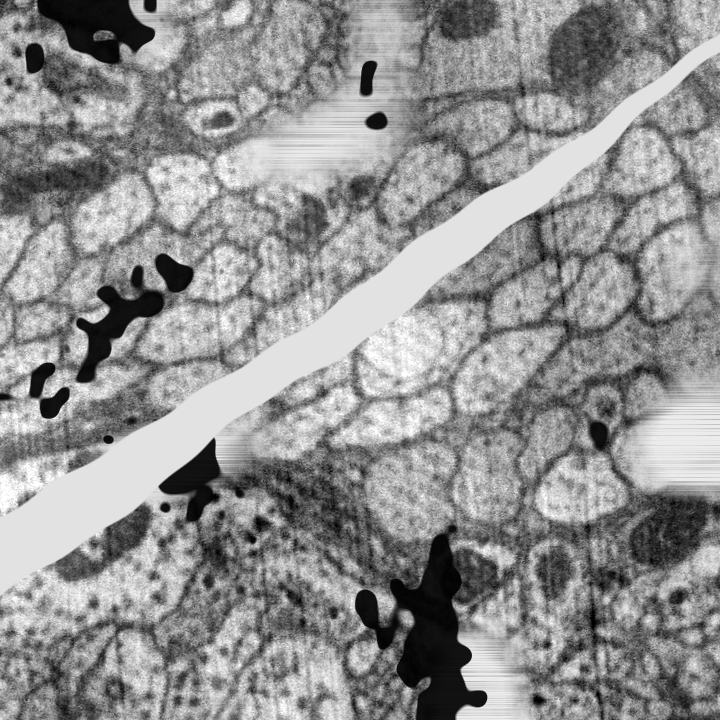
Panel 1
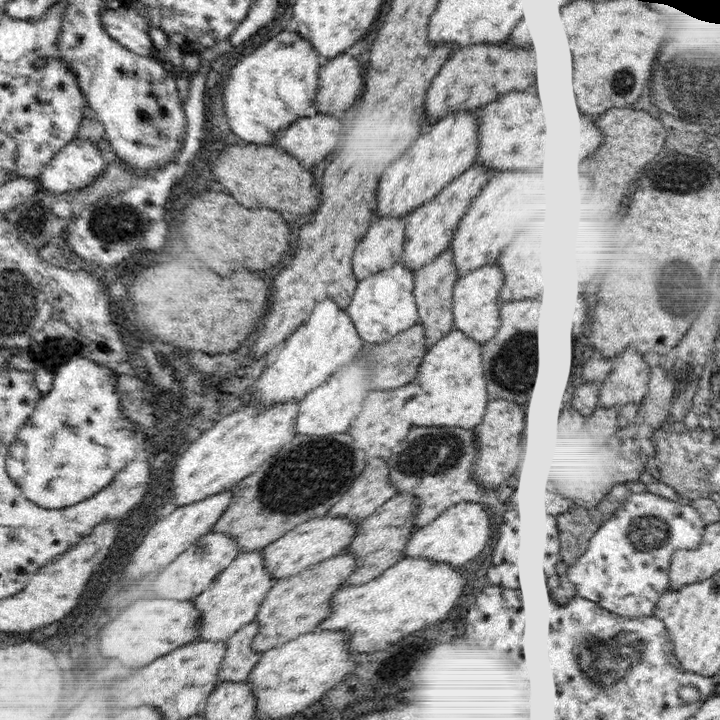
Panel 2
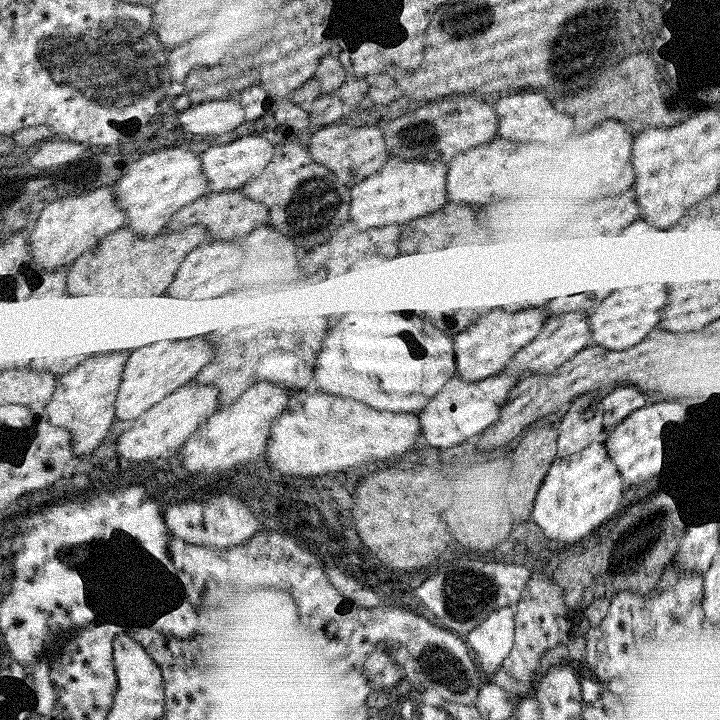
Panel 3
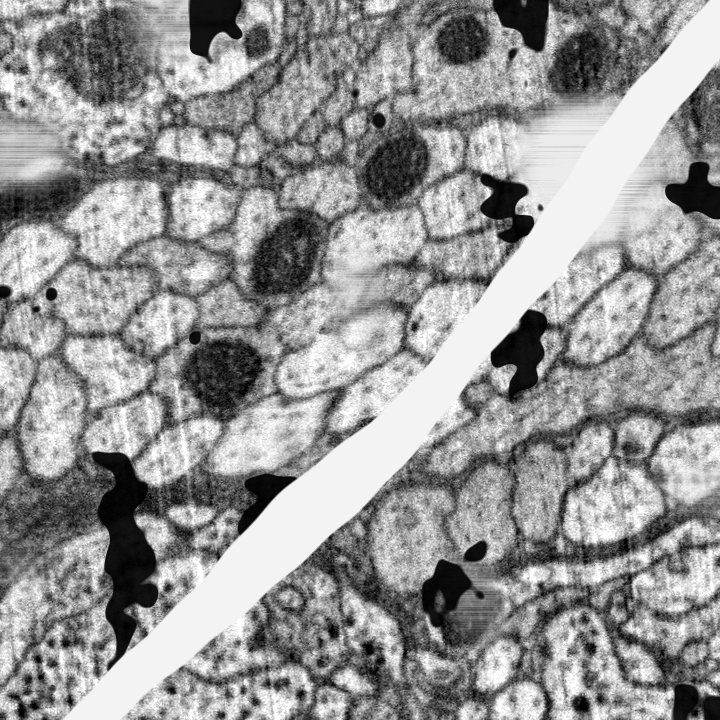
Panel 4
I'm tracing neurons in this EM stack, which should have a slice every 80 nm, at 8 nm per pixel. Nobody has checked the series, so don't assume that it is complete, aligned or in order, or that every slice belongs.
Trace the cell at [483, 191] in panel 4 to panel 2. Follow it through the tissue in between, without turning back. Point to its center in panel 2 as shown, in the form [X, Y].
[477, 303]

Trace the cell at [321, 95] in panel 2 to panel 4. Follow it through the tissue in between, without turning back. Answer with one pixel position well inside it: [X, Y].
[636, 436]

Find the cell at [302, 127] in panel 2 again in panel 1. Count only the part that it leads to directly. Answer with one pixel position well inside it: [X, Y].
[604, 410]

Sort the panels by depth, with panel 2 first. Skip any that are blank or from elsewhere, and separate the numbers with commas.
2, 4, 3, 1

